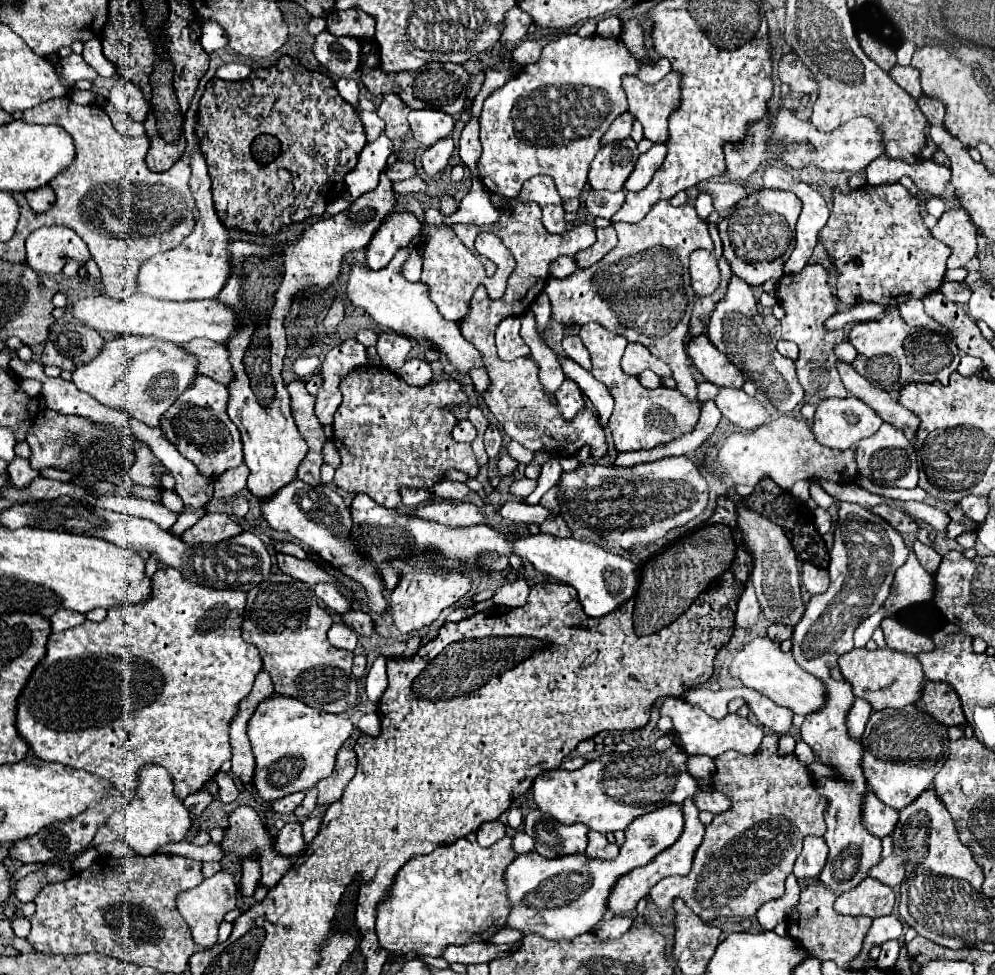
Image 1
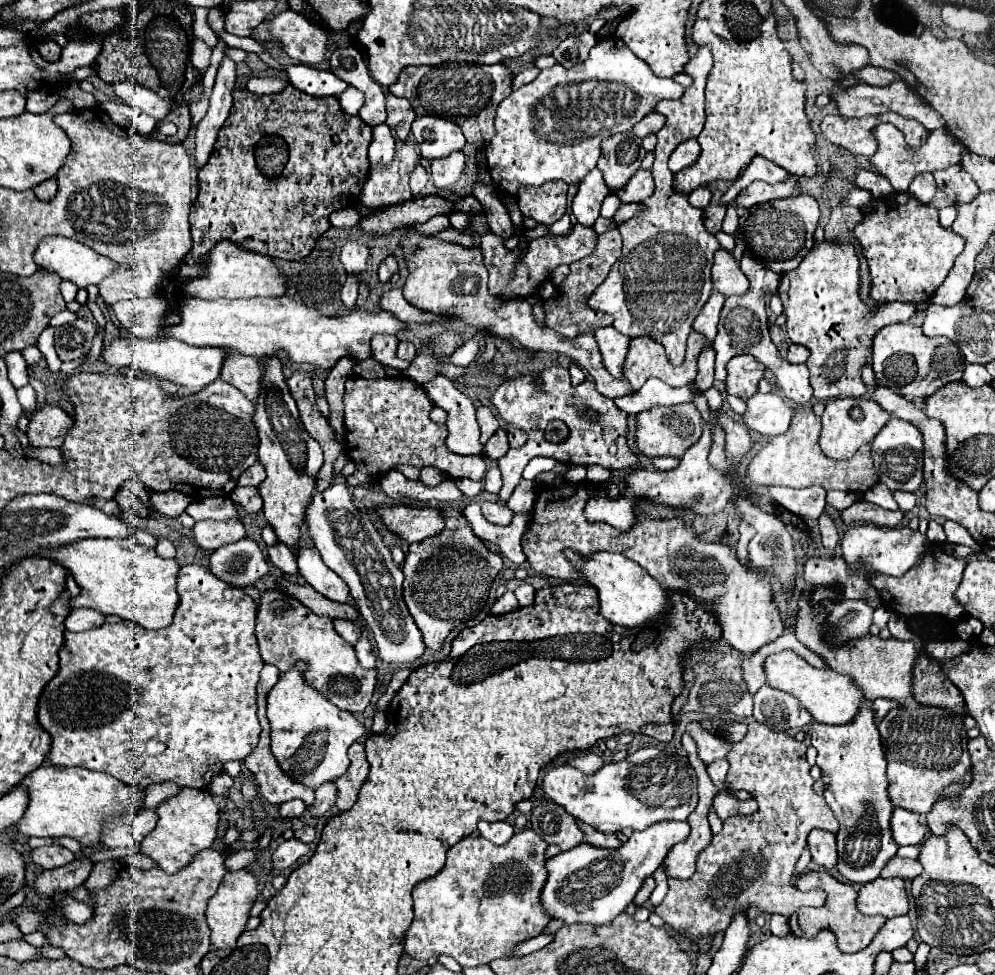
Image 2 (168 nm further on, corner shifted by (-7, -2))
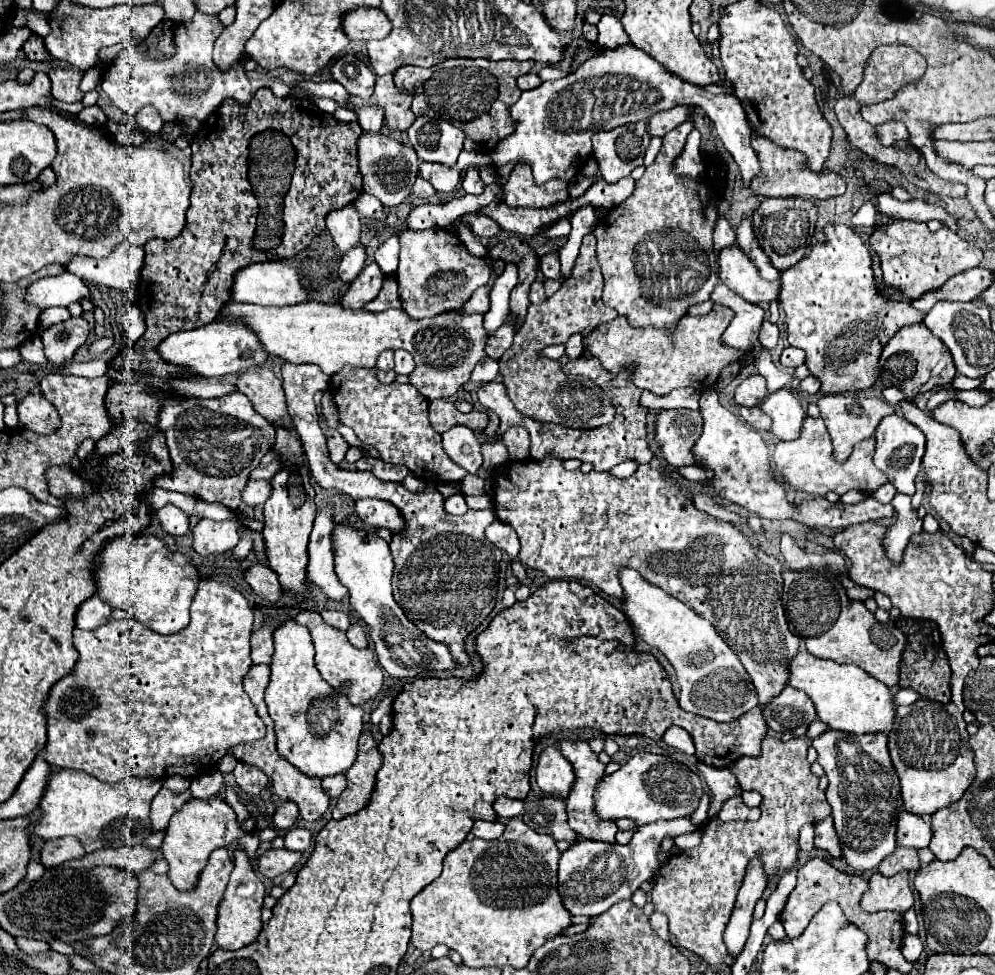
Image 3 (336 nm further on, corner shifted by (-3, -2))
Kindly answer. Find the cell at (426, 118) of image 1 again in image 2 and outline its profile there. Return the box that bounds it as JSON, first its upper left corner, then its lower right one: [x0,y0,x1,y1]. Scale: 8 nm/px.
[412,116,466,160]

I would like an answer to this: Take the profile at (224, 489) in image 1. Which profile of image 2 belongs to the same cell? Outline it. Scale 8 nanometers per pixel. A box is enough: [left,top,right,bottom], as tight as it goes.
[238,462,266,486]

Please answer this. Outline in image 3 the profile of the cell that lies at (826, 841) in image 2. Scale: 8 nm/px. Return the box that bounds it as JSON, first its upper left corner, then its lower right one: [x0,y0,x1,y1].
[814,818,842,858]

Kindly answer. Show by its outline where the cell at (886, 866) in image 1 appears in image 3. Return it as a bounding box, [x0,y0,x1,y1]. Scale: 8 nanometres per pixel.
[878,848,920,876]

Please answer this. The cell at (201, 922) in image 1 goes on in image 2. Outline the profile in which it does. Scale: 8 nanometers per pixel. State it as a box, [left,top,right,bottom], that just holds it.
[208,868,258,948]

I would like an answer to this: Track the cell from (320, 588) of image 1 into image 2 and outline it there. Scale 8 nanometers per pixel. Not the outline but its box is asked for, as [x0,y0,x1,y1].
[298,546,348,602]

